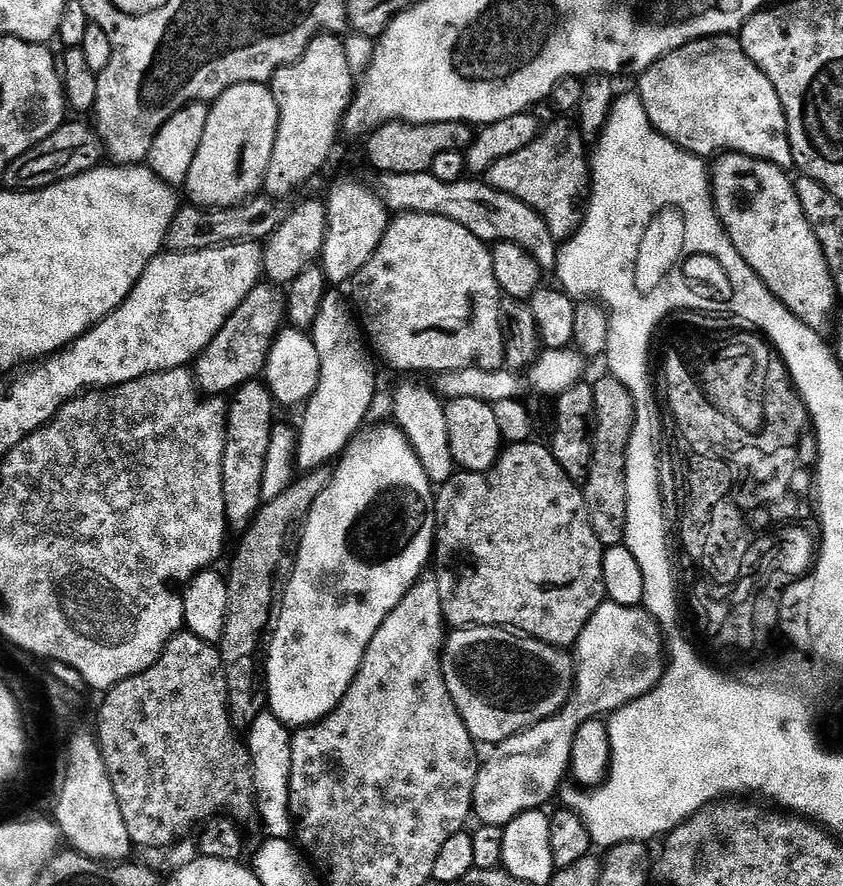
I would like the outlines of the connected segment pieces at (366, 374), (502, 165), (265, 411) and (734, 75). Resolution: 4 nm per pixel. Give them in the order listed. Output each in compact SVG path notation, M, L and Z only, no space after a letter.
M336 288L327 289L321 300L316 319L310 327L312 345L320 364L320 381L315 391L305 401L299 426L296 426L297 443L294 460L301 471L307 472L323 467L329 455L336 454L339 448L346 446L361 429L359 420L362 414L369 412L378 392L376 368L372 365L370 352L361 325L350 311L350 304L343 291Z
M561 130L556 135L556 146L550 140L534 140L534 146L524 146L510 157L502 158L487 170L486 180L497 191L531 205L557 241L569 239L582 219L581 209L576 207L579 204L581 207L580 191L586 188L586 164L572 153L567 131Z
M259 379L249 380L248 383L240 385L231 393L230 399L226 404L224 453L220 466L224 517L233 529L244 530L252 523L262 505L260 487L264 477L268 443L274 427L273 405L269 389Z
M716 38L710 40L696 40L693 44L687 44L686 46L663 56L657 64L647 68L645 72L639 73L638 80L640 80L640 89L638 89L638 95L646 114L648 115L648 121L652 123L652 129L667 138L667 140L669 140L671 144L676 145L677 148L682 148L684 151L691 152L692 155L701 158L709 158L708 156L716 158L721 154L735 154L737 156L751 156L753 160L759 162L780 162L778 160L784 159L787 161L790 156L790 149L788 147L783 111L781 111L774 103L769 89L762 81L760 72L758 72L756 67L748 61L740 48L736 46L731 48L730 45L724 43L728 42L721 42Z

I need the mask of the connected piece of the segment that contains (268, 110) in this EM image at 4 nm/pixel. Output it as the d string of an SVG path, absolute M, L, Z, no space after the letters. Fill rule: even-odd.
M267 83L230 86L230 90L211 101L202 140L198 142L194 162L190 162L188 177L182 185L192 199L189 201L197 208L215 210L233 208L253 199L264 184L276 121L275 98Z

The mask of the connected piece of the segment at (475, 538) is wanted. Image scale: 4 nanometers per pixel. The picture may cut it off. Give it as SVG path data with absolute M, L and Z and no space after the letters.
M509 443L496 457L496 463L488 471L460 470L451 475L444 484L439 485L437 492L440 493L436 496L436 504L434 500L434 568L436 564L440 573L435 573L434 579L440 591L440 605L444 611L444 619L449 625L506 628L517 634L532 636L543 644L553 644L556 648L568 650L575 645L577 638L580 637L580 631L584 628L584 623L592 617L592 611L596 609L598 603L596 579L600 576L600 568L595 560L598 540L594 535L593 525L586 519L581 489L564 472L564 469L560 468L544 444L532 443Z

